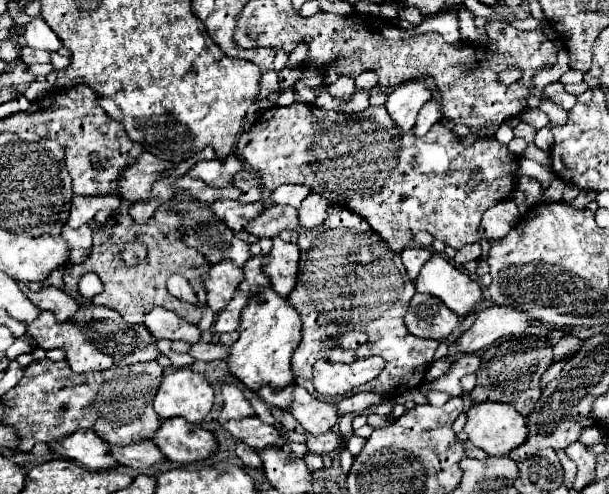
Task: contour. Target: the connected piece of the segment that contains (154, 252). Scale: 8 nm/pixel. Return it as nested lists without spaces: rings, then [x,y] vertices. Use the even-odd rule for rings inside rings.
[[[122,201],[120,215],[114,213],[114,217],[110,217],[106,225],[98,225],[96,221],[90,223],[90,227],[94,231],[92,253],[90,253],[88,261],[84,261],[82,265],[76,265],[76,267],[64,271],[64,291],[68,295],[72,295],[78,301],[78,305],[84,307],[86,299],[80,297],[76,283],[84,273],[94,271],[102,279],[104,291],[100,295],[96,295],[94,299],[90,299],[92,301],[90,305],[110,307],[110,309],[118,311],[124,317],[124,321],[128,321],[132,325],[142,323],[144,315],[150,313],[150,309],[158,305],[158,307],[174,311],[178,317],[196,325],[202,317],[202,307],[206,303],[206,291],[202,287],[200,275],[210,269],[208,261],[196,249],[190,249],[188,245],[184,245],[184,237],[176,229],[176,221],[170,221],[170,215],[164,205],[158,207],[156,215],[150,217],[142,225],[134,223],[134,219],[128,217],[128,209],[130,209],[130,203]],[[172,273],[180,273],[188,279],[188,283],[192,285],[192,289],[196,291],[196,297],[198,297],[196,305],[184,303],[166,291],[166,279]]]

